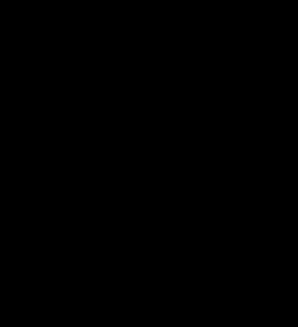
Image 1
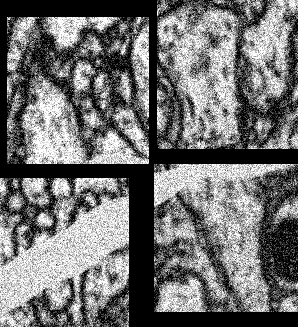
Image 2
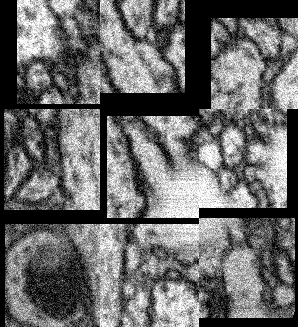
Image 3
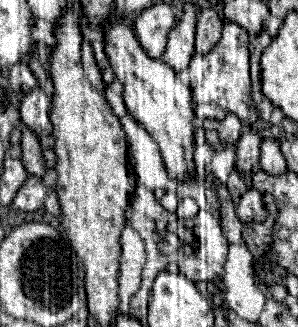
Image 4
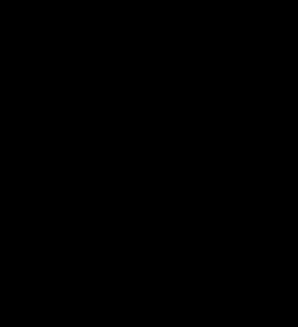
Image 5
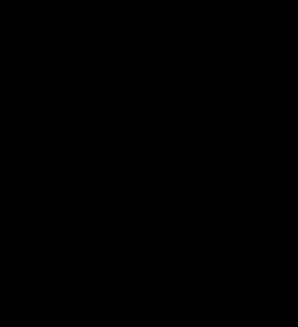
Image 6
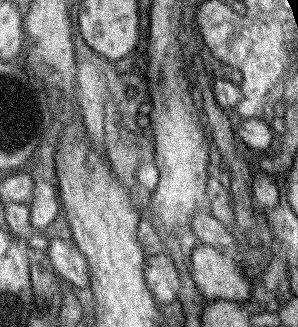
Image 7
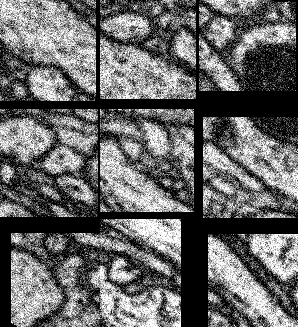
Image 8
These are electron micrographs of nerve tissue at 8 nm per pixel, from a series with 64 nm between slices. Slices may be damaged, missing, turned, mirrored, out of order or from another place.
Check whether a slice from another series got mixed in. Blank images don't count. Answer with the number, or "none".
none

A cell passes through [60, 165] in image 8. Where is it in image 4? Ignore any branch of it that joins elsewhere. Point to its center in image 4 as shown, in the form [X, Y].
[181, 44]

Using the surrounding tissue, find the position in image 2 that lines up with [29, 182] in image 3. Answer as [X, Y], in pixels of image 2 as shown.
[121, 138]

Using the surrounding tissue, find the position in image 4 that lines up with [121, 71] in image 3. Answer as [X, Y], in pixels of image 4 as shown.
[136, 88]

